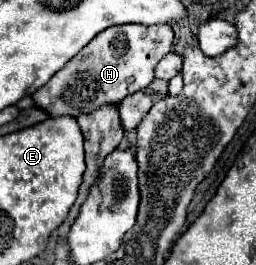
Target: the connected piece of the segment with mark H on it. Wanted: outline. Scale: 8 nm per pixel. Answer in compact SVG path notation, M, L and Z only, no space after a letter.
M121 24L103 30L79 54L75 54L63 70L59 70L33 96L35 104L49 110L51 116L77 116L103 106L105 102L121 102L125 96L143 90L155 78L157 62L171 52L173 30L169 24Z

